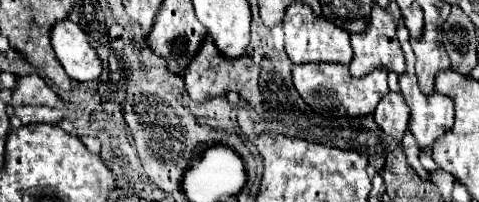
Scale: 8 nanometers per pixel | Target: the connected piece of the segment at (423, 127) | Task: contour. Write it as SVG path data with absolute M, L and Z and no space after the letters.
M403 21L399 23L399 29L397 29L397 37L399 37L399 43L401 43L401 49L405 53L405 61L407 61L407 71L405 75L399 77L399 85L401 85L401 93L405 97L405 103L409 107L409 131L415 135L417 143L419 143L419 149L431 149L435 139L441 137L445 131L451 129L453 125L453 119L455 119L455 113L453 113L453 101L445 95L431 95L431 97L425 97L421 91L419 91L419 85L417 85L417 75L415 75L415 55L411 51L411 45L409 45L409 31L405 29Z

